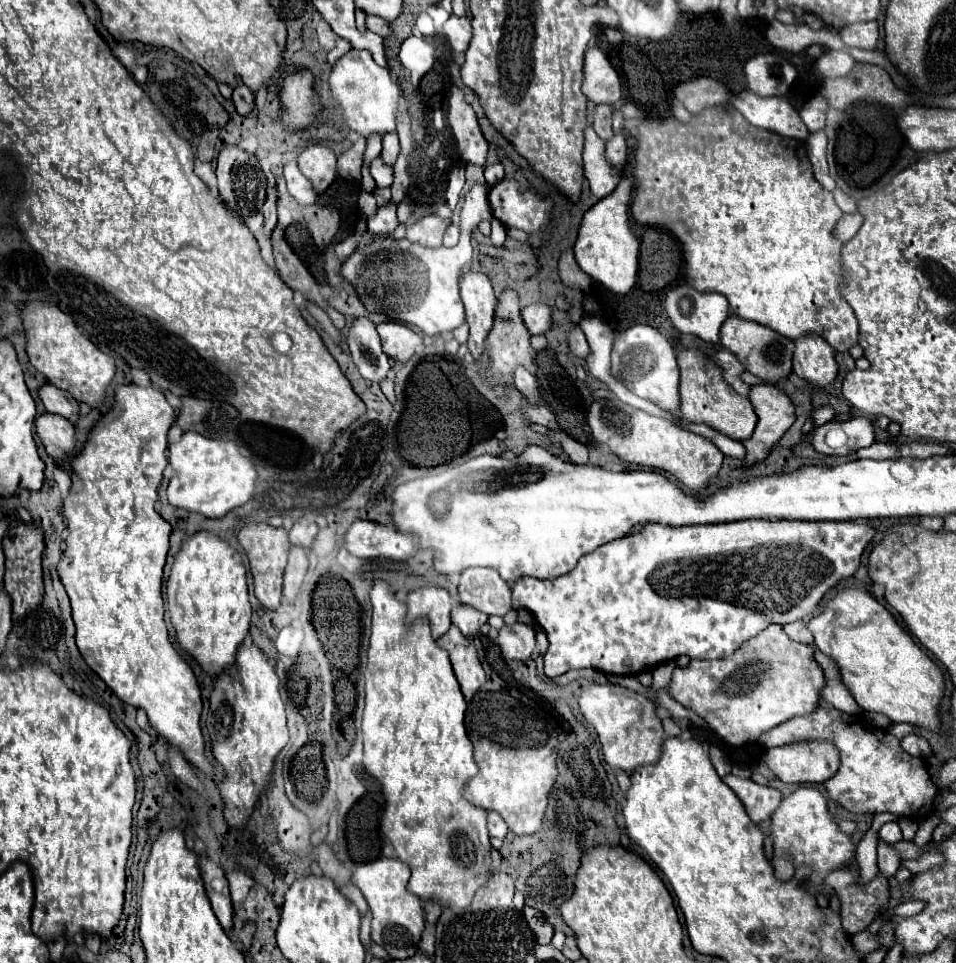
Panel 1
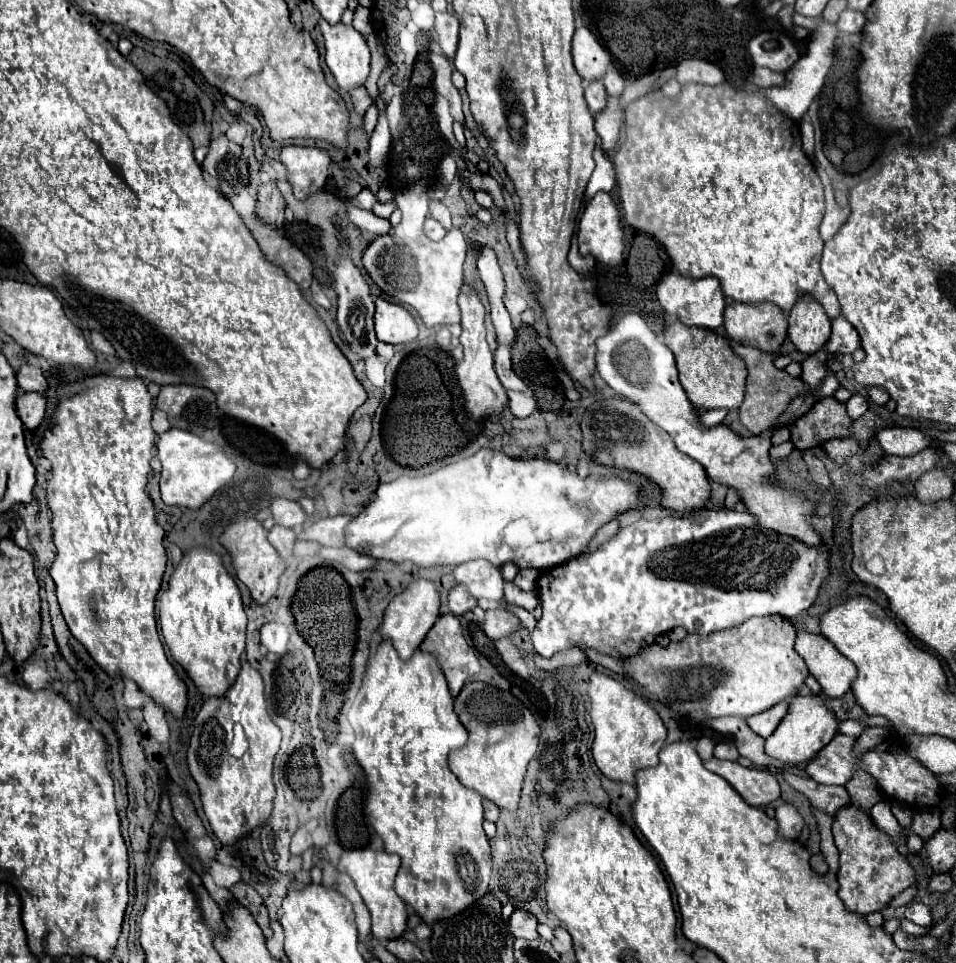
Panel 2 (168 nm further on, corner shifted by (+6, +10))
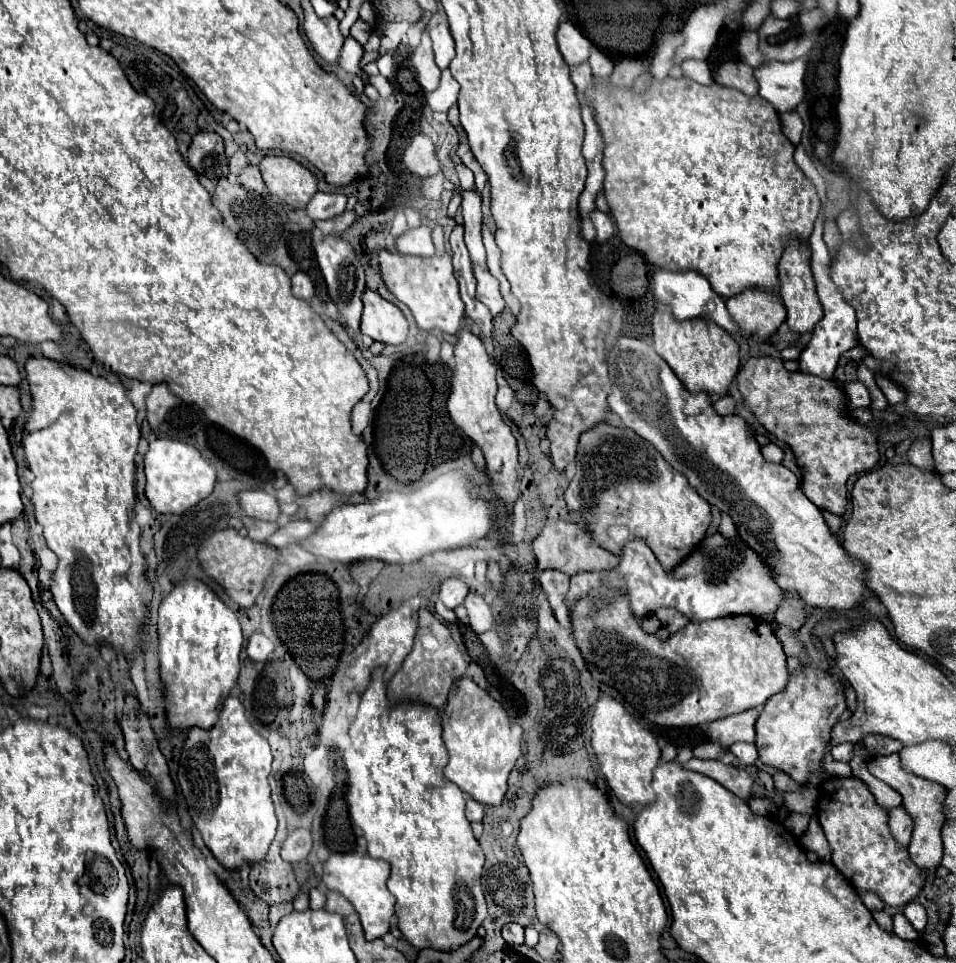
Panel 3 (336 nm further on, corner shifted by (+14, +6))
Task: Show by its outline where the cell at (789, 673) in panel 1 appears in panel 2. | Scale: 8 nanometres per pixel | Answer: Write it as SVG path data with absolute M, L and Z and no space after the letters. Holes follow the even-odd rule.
M781 615L753 617L741 623L741 627L733 627L733 631L717 631L717 635L709 635L709 639L701 639L701 635L687 635L679 643L669 643L661 647L657 643L645 645L637 655L629 655L629 659L621 657L625 673L643 685L651 695L655 695L665 707L695 719L717 719L725 715L735 715L747 719L757 715L779 701L791 699L803 685L809 675L805 661L795 653L795 629L789 619Z

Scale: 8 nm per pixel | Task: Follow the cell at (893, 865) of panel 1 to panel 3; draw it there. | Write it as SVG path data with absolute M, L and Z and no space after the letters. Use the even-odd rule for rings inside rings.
M839 743L831 749L831 755L835 761L843 761L843 763L849 763L853 759L853 751L855 751L855 745L857 743Z

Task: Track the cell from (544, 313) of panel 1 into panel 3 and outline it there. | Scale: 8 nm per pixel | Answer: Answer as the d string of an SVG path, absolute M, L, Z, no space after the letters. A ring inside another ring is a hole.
M475 267L473 271L475 271L475 277L477 277L477 299L489 307L493 317L497 317L505 309L505 301L499 293L497 279L487 269Z

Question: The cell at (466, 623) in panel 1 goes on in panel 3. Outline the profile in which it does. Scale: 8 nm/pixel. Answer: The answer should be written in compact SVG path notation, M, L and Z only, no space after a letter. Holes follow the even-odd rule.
M445 579L441 583L439 599L443 601L443 605L447 609L455 609L455 607L459 607L465 601L467 593L469 593L469 587L461 579Z

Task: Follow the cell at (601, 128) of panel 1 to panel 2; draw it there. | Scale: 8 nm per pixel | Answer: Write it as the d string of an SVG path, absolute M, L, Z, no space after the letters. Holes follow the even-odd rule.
M593 81L593 83L585 85L585 101L587 101L587 105L589 105L593 115L605 107L607 91L605 91L601 81Z

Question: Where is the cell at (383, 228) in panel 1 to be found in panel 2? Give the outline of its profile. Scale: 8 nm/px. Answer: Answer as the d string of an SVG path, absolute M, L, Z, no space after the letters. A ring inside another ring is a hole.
M363 189L357 197L353 197L353 199L347 199L351 205L355 205L355 207L359 207L359 209L371 209L375 203L377 203L377 197L369 191L369 189Z

